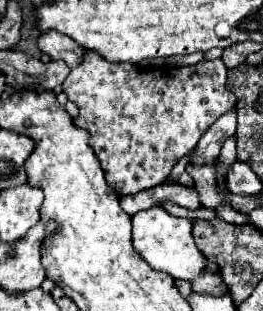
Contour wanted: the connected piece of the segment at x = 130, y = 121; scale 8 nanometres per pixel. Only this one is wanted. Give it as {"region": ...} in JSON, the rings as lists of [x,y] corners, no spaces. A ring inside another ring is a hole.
{"region":[[[87,49],[83,53],[81,65],[71,69],[67,75],[63,91],[69,95],[69,101],[79,105],[75,125],[91,133],[89,145],[105,169],[107,183],[115,193],[129,195],[161,185],[169,177],[173,165],[191,149],[195,149],[199,137],[215,123],[215,119],[235,107],[233,93],[225,89],[225,73],[227,67],[221,59],[199,61],[197,65],[189,67],[171,67],[169,71],[155,69],[141,73],[135,65],[109,63],[97,51]]]}

